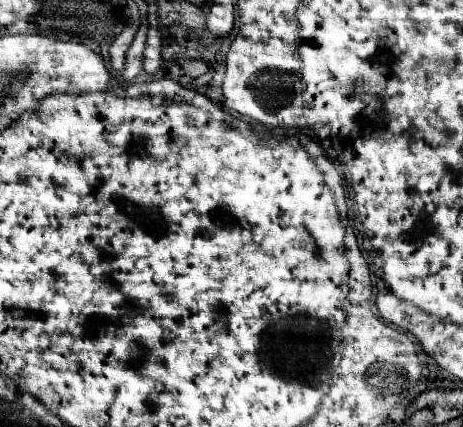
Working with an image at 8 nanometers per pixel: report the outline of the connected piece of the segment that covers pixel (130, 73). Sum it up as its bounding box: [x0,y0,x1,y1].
[121,26,147,80]

